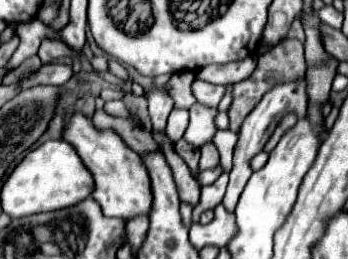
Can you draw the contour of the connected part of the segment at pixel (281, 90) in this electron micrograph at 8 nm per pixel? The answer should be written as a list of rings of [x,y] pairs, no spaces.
[[[306,76],[304,78],[298,78],[298,80],[292,80],[292,82],[284,82],[284,84],[276,84],[272,90],[268,90],[262,100],[256,104],[256,108],[246,116],[242,128],[240,128],[240,138],[238,138],[238,144],[236,144],[236,150],[234,150],[234,168],[230,172],[230,184],[228,184],[228,190],[226,190],[226,196],[224,196],[224,206],[226,210],[234,210],[236,208],[236,202],[248,182],[248,178],[252,176],[252,170],[248,166],[250,158],[258,152],[262,152],[264,148],[264,142],[268,142],[268,138],[272,136],[272,130],[276,128],[276,124],[280,122],[280,118],[284,114],[288,114],[288,110],[296,110],[296,116],[302,118],[306,116],[306,104],[308,104],[308,82],[306,82]]]

